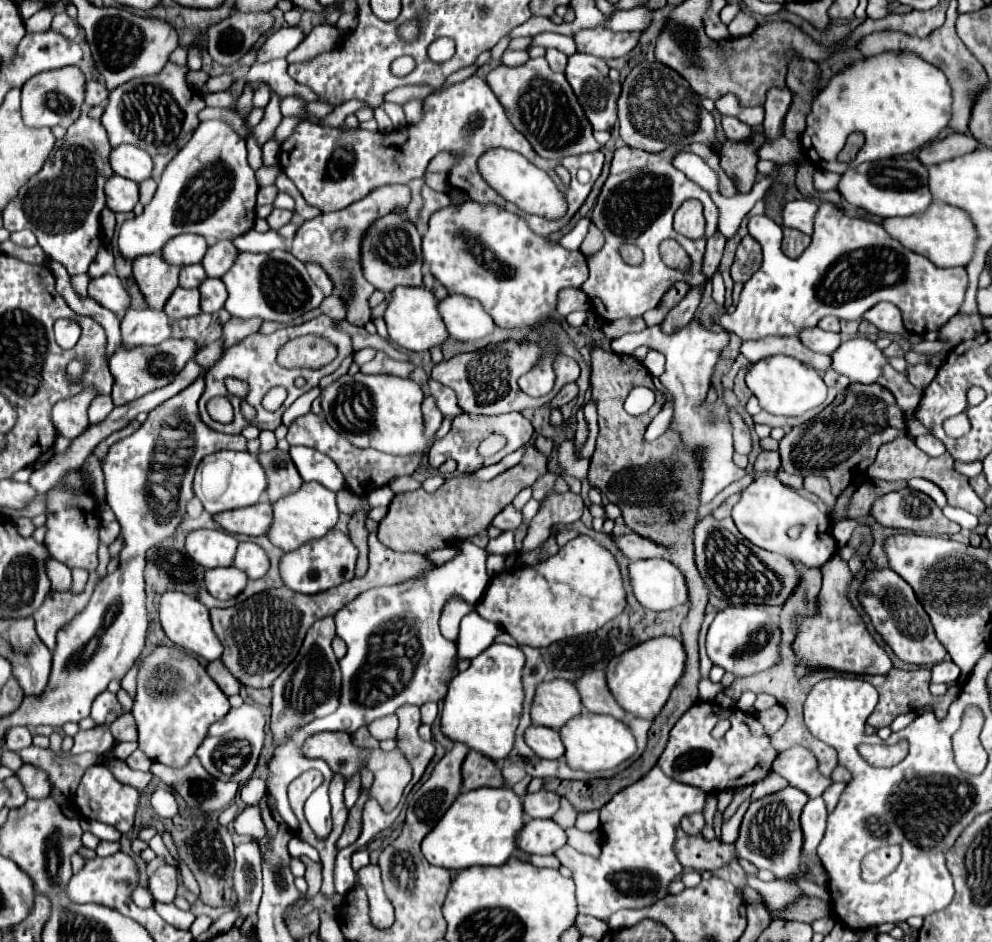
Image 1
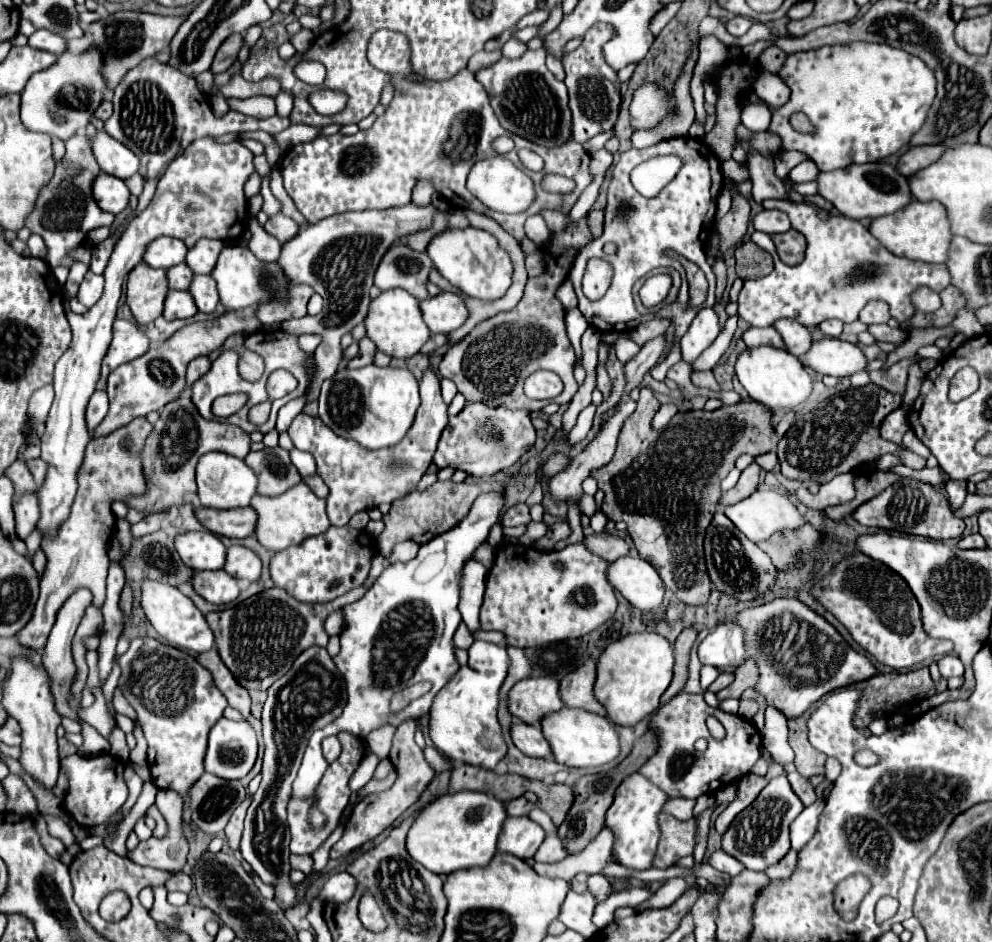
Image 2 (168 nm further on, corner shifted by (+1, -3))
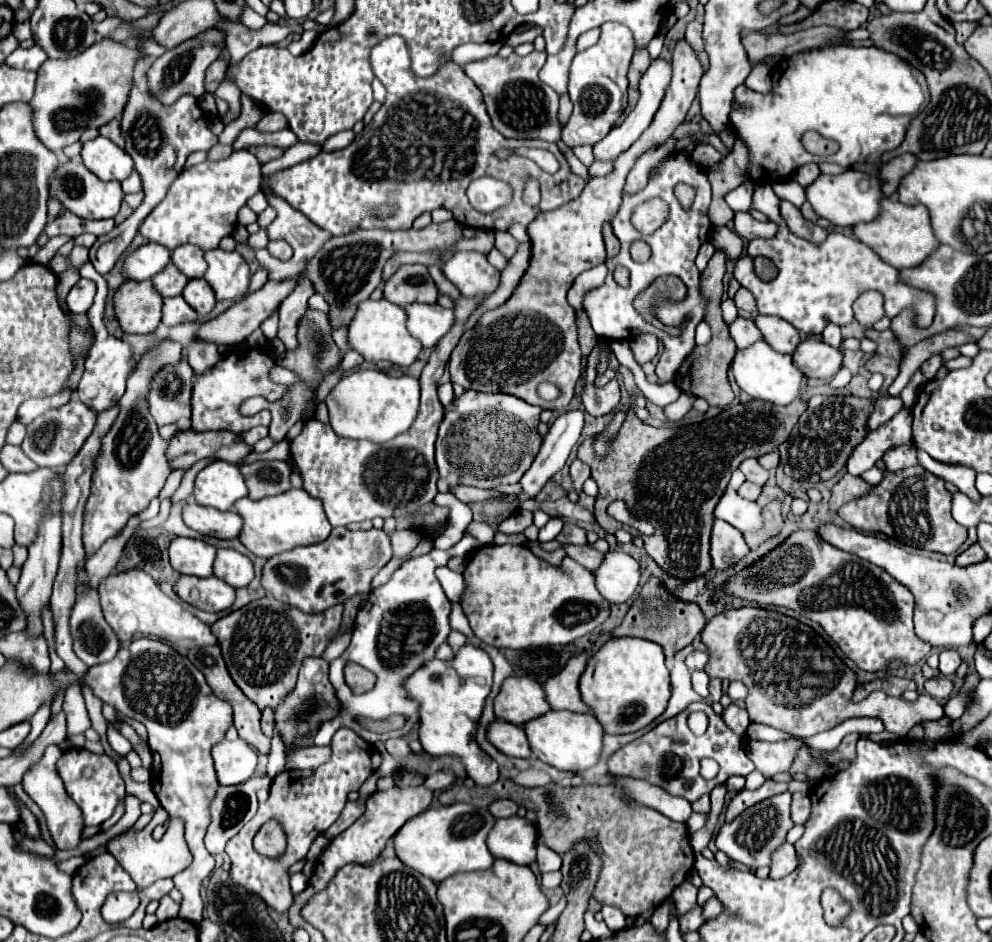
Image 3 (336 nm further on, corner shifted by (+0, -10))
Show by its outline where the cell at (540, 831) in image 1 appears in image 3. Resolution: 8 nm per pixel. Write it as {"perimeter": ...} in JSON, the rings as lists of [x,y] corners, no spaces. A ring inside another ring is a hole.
{"perimeter":[[[510,817],[500,819],[494,825],[494,831],[490,831],[490,851],[494,851],[494,857],[508,859],[518,865],[530,865],[536,859],[536,829],[532,823],[528,823],[524,817]]]}

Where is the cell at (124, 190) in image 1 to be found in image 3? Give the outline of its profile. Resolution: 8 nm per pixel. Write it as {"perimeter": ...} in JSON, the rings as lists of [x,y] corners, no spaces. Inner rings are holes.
{"perimeter":[[[66,161],[60,163],[60,167],[54,171],[54,177],[50,177],[48,193],[52,199],[60,201],[62,209],[68,209],[70,213],[84,217],[84,219],[108,219],[114,217],[122,203],[122,189],[118,181],[100,181],[94,173],[90,173],[80,161]]]}

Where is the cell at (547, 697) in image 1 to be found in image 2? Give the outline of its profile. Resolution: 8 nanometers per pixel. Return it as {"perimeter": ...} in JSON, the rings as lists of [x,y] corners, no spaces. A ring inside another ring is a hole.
{"perimeter":[[[539,676],[539,678],[525,678],[521,682],[517,682],[511,692],[509,692],[509,710],[515,718],[527,722],[527,724],[533,724],[537,726],[541,722],[541,718],[545,718],[547,714],[553,714],[553,712],[559,712],[565,704],[561,702],[561,694],[559,694],[559,682],[553,680],[553,678],[545,678],[545,676]]]}

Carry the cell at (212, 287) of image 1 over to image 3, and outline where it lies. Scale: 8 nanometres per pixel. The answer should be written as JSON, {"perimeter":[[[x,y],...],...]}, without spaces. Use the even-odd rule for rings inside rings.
{"perimeter":[[[188,279],[186,287],[182,291],[182,297],[188,301],[190,307],[196,309],[196,313],[200,317],[208,315],[214,309],[214,305],[216,305],[214,291],[204,279]]]}

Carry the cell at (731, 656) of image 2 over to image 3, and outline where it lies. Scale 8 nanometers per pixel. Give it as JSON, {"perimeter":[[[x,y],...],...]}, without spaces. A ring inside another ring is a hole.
{"perimeter":[[[692,651],[688,657],[686,657],[686,667],[690,671],[696,671],[696,669],[704,669],[706,667],[706,661],[708,661],[708,653],[706,651]]]}

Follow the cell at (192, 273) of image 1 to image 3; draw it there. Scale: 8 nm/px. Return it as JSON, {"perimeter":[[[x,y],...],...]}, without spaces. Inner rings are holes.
{"perimeter":[[[170,263],[170,267],[166,267],[166,271],[160,271],[158,275],[152,277],[152,285],[162,297],[182,295],[186,283],[188,283],[188,279],[172,263]]]}

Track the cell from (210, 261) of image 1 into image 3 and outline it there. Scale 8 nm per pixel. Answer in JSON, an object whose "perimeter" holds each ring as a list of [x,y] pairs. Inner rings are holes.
{"perimeter":[[[182,245],[172,251],[172,263],[186,275],[186,277],[202,277],[206,271],[204,251],[196,245]]]}

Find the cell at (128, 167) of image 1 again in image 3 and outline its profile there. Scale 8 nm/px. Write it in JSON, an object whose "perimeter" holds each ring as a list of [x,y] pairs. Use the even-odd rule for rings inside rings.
{"perimeter":[[[102,135],[86,141],[80,155],[86,169],[90,169],[102,181],[124,181],[134,169],[132,157]]]}

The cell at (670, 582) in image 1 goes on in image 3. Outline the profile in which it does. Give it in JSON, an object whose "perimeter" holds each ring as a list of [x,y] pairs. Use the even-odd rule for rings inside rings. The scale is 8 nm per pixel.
{"perimeter":[[[608,551],[594,571],[600,595],[610,603],[626,603],[640,587],[640,565],[628,553]]]}

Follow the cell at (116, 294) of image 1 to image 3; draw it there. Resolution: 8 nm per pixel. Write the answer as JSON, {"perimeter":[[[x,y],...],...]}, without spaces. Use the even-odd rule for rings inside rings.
{"perimeter":[[[80,279],[68,293],[66,305],[72,313],[84,313],[92,307],[96,295],[96,283],[92,279]]]}

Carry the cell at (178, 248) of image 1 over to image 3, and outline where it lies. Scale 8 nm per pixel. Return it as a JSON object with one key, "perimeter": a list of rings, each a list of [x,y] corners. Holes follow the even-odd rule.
{"perimeter":[[[146,243],[124,257],[122,277],[128,281],[146,281],[160,273],[170,263],[170,249],[156,243]]]}

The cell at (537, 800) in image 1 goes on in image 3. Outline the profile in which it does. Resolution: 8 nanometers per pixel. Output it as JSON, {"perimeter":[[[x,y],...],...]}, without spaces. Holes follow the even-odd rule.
{"perimeter":[[[500,799],[488,805],[488,811],[494,815],[494,819],[502,819],[502,817],[512,817],[518,811],[518,805],[514,801],[508,799]]]}

